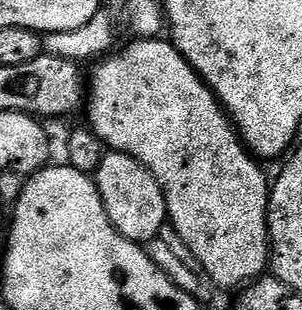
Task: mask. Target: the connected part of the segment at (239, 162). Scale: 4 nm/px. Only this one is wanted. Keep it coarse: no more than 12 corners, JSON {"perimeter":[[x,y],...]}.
{"perimeter":[[166,38],[93,65],[136,158],[215,289],[270,263],[271,181]]}

